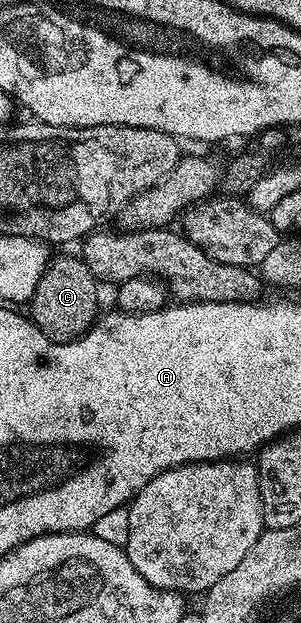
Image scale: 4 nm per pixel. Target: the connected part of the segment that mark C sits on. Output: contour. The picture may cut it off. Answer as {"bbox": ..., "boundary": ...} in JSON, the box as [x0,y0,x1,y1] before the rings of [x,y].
{"bbox":[27,255,99,344],"boundary":[[[54,255],[45,268],[43,278],[39,278],[39,286],[35,286],[33,299],[27,305],[28,315],[33,324],[49,340],[66,344],[78,340],[93,327],[99,315],[97,309],[97,287],[99,281],[91,274],[91,270],[80,255]]]}

